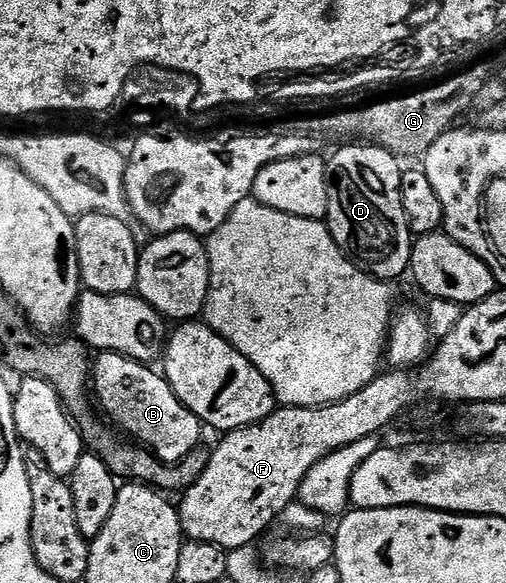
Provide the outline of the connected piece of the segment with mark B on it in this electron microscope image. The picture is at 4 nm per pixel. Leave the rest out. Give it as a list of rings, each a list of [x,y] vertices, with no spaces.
[[[100,353],[99,356],[95,358],[92,367],[90,385],[94,390],[95,400],[98,402],[102,413],[102,408],[104,408],[105,414],[103,413],[103,416],[105,418],[108,416],[109,419],[107,418],[107,420],[111,422],[117,430],[125,429],[125,431],[128,432],[125,434],[127,434],[129,438],[135,439],[160,461],[164,461],[168,465],[179,465],[182,459],[186,459],[186,455],[190,455],[190,453],[201,444],[200,429],[202,430],[202,422],[184,406],[178,399],[178,395],[174,395],[174,391],[170,387],[168,380],[157,372],[157,370],[155,373],[152,368],[153,366],[151,364],[135,361],[126,355]]]

